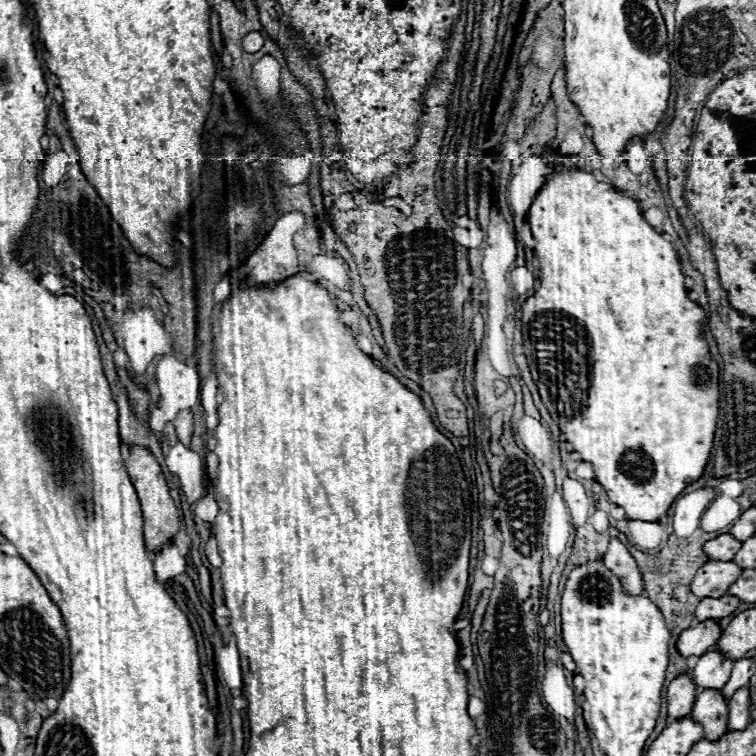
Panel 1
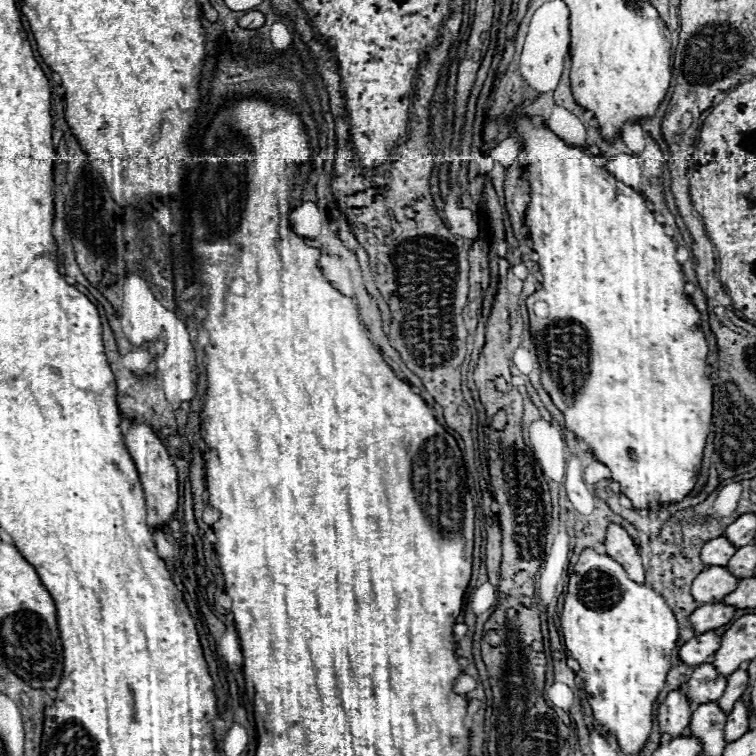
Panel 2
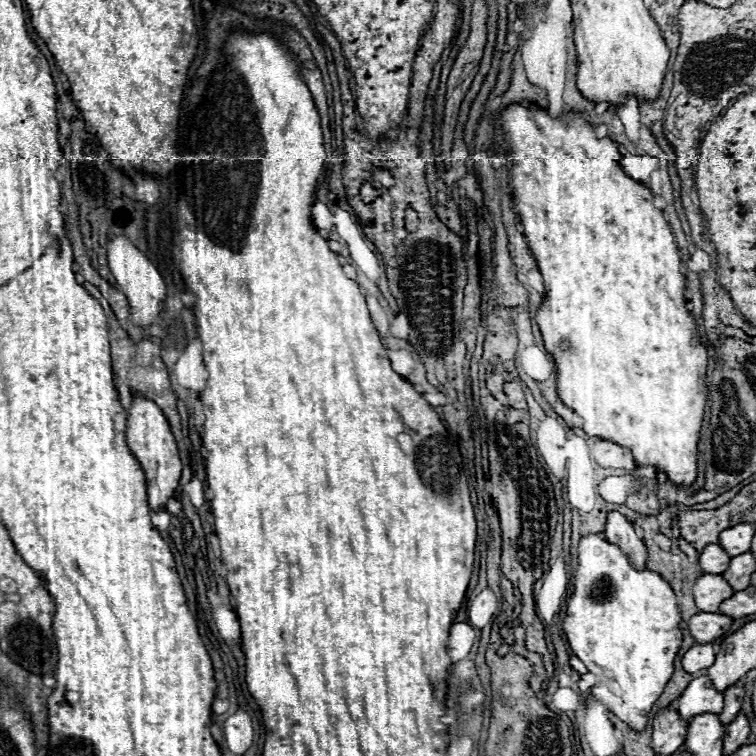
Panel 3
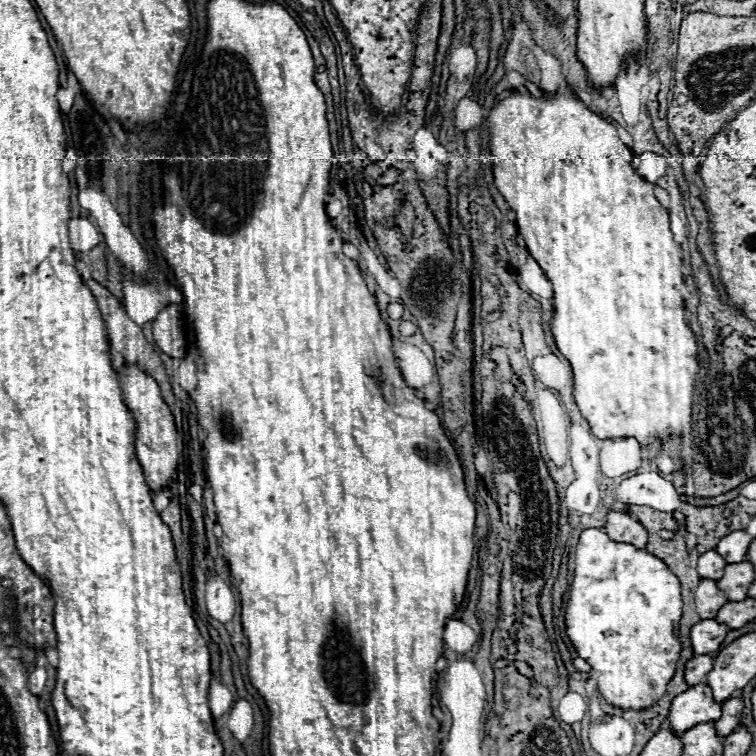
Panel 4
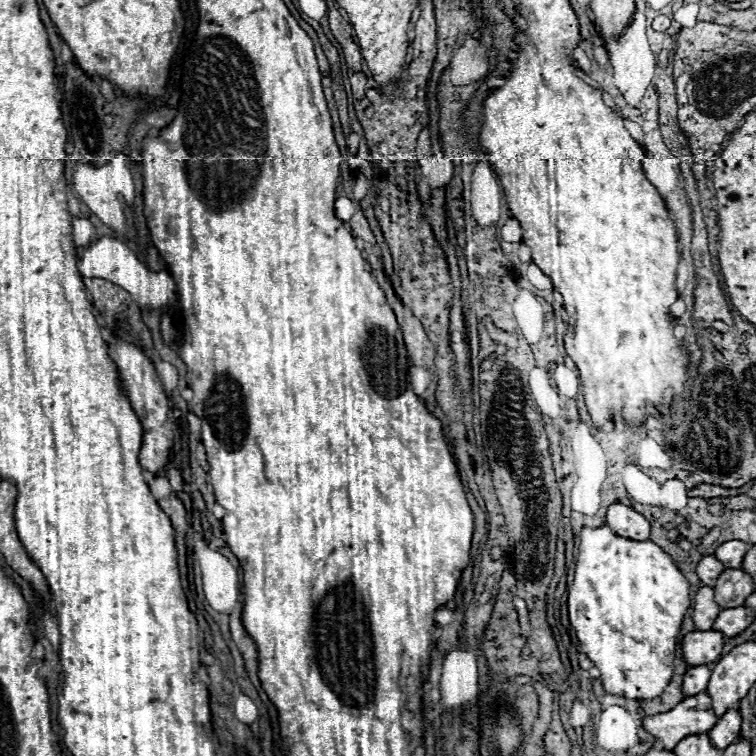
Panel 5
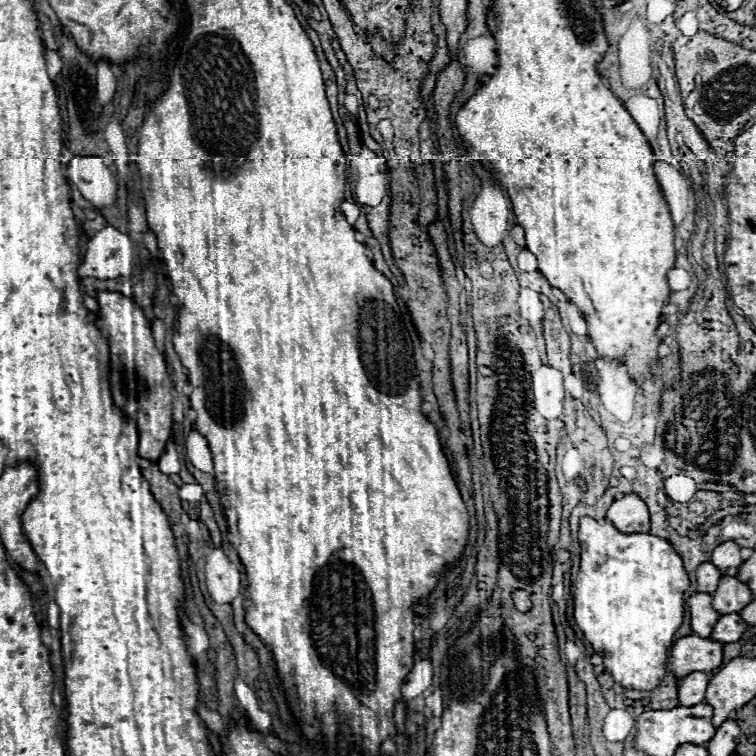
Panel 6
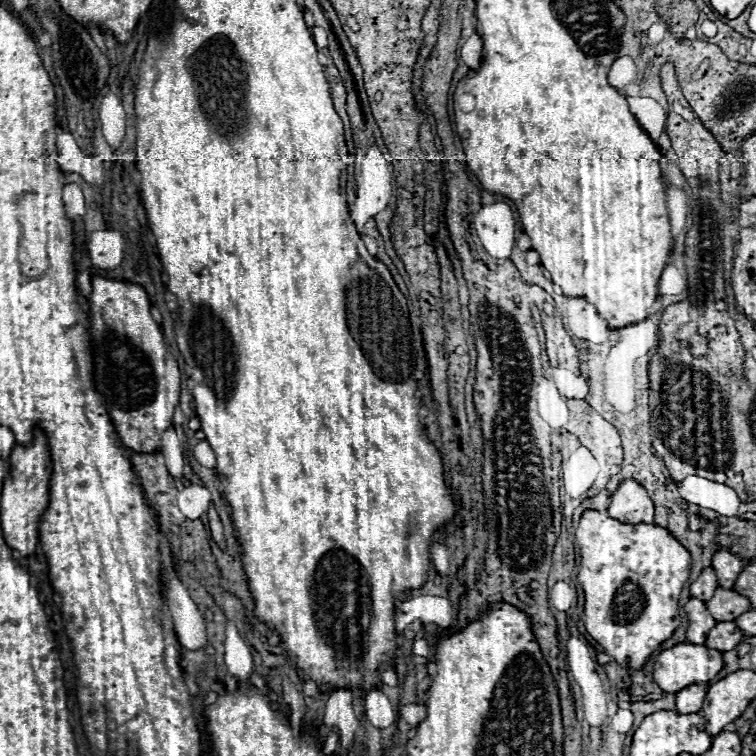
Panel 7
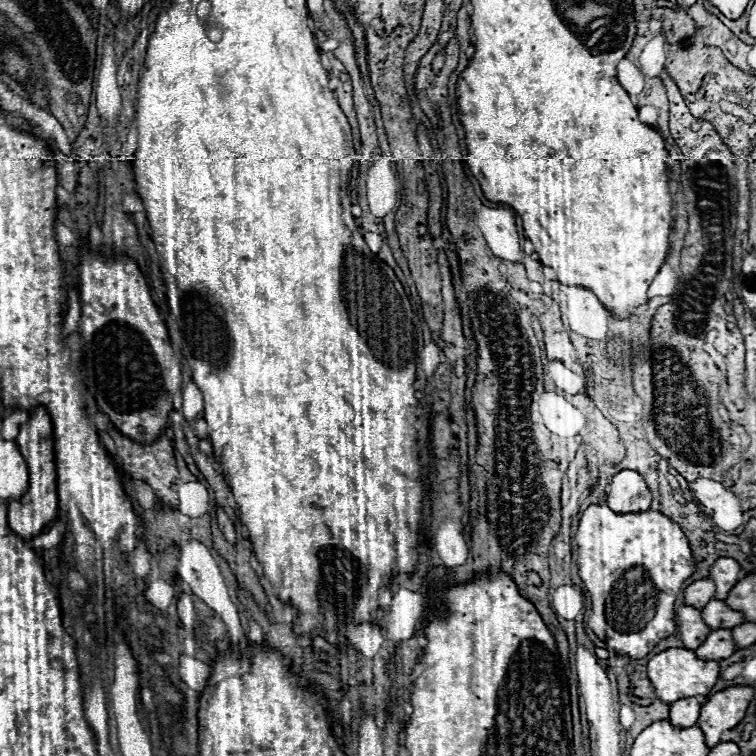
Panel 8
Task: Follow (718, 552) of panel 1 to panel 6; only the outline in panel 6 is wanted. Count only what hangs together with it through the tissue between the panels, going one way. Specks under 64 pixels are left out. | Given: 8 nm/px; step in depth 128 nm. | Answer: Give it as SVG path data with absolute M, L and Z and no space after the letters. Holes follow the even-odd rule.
M704 562L698 566L696 570L696 578L698 578L698 592L706 592L706 594L714 594L716 586L718 586L718 580L720 580L720 570L710 564L710 562Z

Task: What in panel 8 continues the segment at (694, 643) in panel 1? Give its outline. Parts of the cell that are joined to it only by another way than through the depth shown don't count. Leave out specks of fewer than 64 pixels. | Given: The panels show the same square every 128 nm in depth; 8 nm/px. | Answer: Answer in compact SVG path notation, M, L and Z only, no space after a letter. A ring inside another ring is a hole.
M698 698L692 700L678 700L670 706L670 724L676 728L690 728L696 724L700 714L700 702Z

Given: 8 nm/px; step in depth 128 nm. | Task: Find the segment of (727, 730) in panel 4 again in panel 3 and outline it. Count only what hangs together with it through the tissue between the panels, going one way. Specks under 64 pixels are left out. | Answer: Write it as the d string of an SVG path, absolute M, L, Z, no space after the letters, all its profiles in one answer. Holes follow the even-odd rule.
M732 686L724 692L724 710L720 712L720 722L724 726L730 724L738 716L740 706L742 706L742 696L744 696L744 690L738 686Z

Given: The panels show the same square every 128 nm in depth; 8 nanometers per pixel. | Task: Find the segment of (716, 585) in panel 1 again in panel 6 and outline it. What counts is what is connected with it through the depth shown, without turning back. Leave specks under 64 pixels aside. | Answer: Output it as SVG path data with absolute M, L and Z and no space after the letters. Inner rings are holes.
M694 594L686 600L690 608L692 618L692 632L700 638L708 638L712 632L712 624L720 618L720 614L712 608L712 596L710 594Z

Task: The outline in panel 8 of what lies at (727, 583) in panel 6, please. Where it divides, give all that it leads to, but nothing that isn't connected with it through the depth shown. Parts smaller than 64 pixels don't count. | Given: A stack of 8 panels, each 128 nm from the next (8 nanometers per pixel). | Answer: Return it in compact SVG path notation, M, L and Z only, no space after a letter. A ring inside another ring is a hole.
M710 600L704 608L702 608L702 618L704 622L712 628L734 628L738 624L744 622L744 616L732 608L728 608L722 600Z

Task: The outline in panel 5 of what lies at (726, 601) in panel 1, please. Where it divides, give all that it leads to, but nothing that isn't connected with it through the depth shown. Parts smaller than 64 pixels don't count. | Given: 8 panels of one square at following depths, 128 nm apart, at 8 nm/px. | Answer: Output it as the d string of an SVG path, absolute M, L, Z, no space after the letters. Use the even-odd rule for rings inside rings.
M694 630L682 638L682 654L684 662L692 666L714 664L720 658L724 646L724 634L716 630Z

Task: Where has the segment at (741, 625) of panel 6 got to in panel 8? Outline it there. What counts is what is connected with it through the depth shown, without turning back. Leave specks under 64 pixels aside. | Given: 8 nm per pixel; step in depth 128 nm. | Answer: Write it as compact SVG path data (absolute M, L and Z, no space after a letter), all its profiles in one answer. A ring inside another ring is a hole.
M710 632L700 648L696 648L696 656L700 660L724 660L734 654L732 632Z

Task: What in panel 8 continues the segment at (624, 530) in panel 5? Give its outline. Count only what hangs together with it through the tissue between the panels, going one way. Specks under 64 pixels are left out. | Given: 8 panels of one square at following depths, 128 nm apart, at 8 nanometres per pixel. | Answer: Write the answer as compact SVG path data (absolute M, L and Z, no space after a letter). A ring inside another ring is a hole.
M622 470L612 476L606 504L614 512L644 512L650 508L650 502L650 490L638 472Z

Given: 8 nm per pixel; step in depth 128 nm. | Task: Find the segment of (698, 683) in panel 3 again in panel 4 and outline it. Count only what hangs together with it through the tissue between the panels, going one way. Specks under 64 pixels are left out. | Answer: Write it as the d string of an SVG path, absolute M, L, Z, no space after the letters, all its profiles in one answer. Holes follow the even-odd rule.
M696 684L674 698L668 714L668 728L682 736L696 724L716 722L720 718L720 706L712 698L712 690L706 684Z

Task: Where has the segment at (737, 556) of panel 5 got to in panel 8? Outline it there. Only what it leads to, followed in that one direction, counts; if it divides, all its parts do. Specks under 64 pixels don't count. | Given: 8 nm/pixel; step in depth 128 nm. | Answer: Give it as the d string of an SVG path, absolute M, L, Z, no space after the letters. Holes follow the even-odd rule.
M718 558L710 566L710 580L716 584L716 600L726 600L728 592L736 586L740 574L740 564L734 558Z

